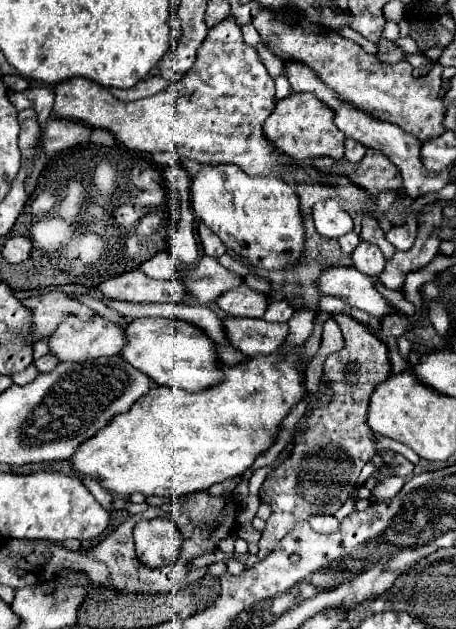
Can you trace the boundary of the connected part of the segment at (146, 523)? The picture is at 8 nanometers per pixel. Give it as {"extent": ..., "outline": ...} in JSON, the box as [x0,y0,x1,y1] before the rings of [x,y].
{"extent":[134,518,182,566],"outline":[[[154,518],[154,520],[142,520],[134,528],[134,542],[138,558],[148,566],[166,566],[166,562],[174,562],[182,548],[182,534],[178,528],[166,520],[166,518]]]}

